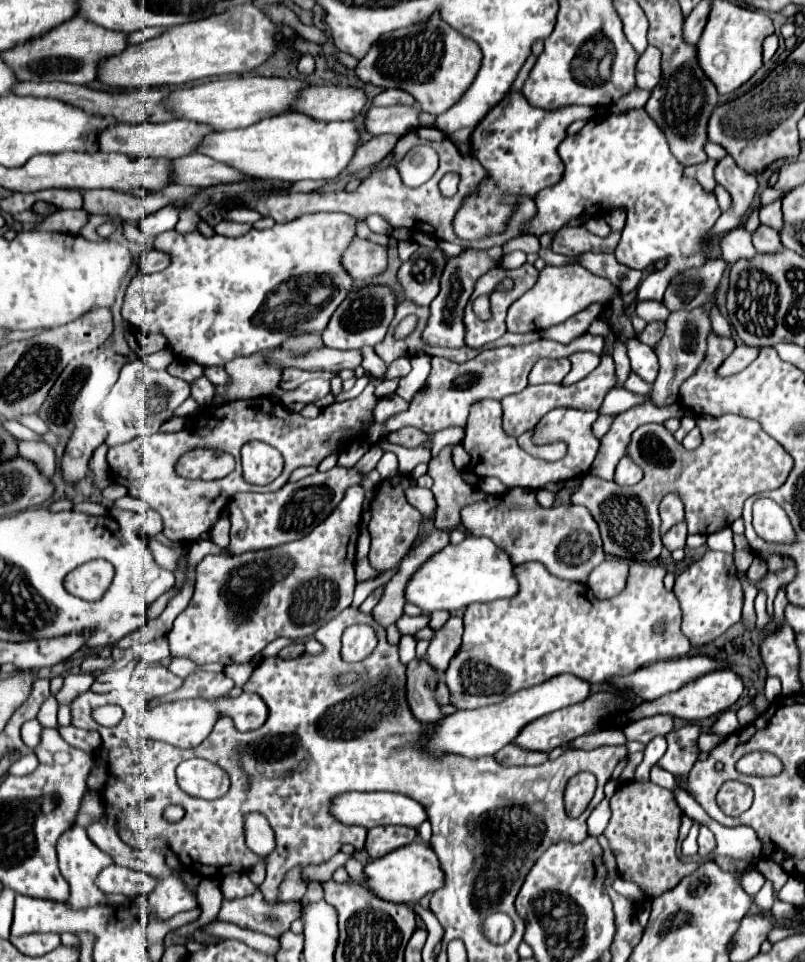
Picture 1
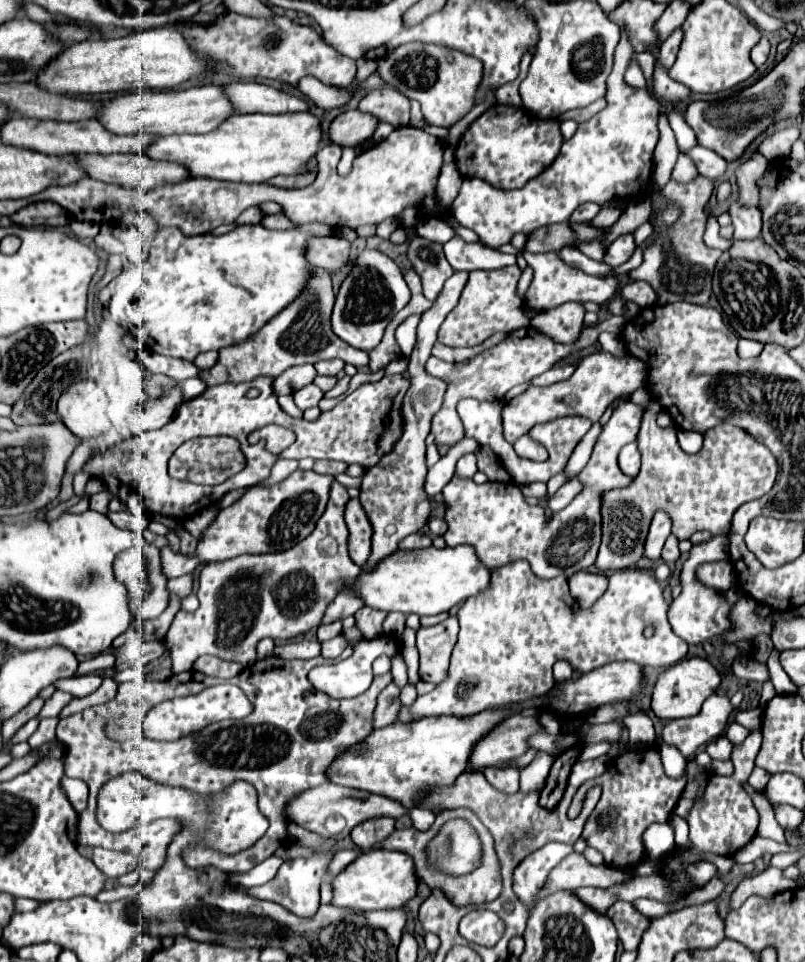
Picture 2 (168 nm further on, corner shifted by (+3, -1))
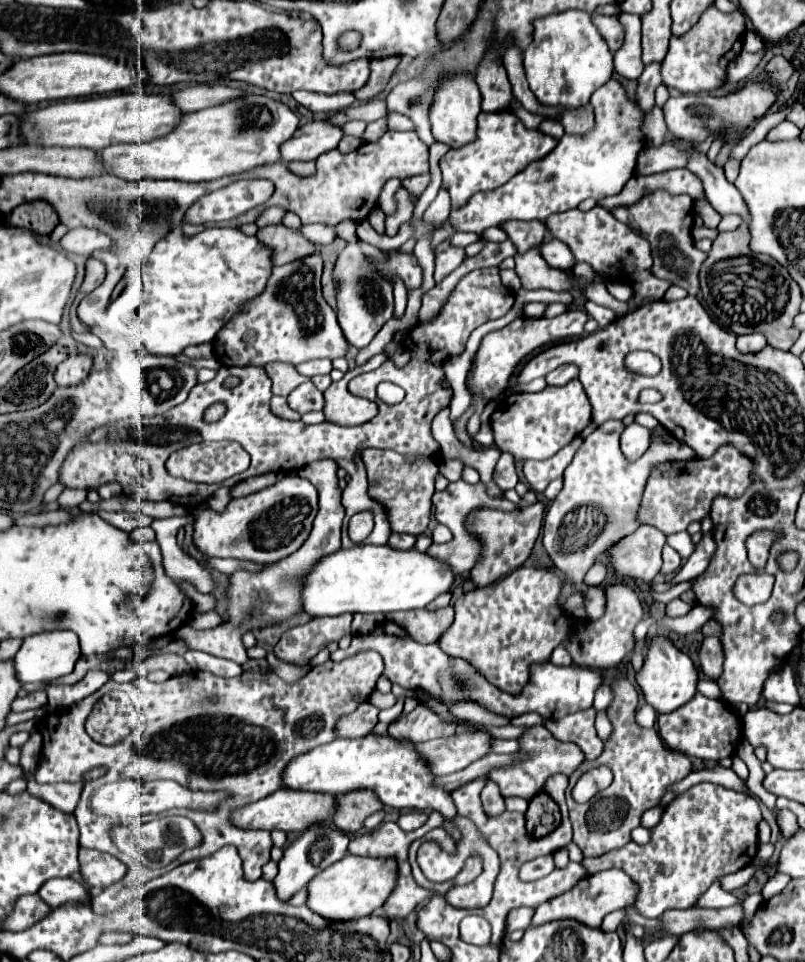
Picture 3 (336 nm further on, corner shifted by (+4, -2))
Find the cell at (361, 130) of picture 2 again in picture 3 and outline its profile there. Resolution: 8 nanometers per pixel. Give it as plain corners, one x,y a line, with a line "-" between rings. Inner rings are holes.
328,119
312,121
302,125
290,141
282,145
282,161
312,161
318,155
336,149
338,141
344,137
344,131
338,125
332,125

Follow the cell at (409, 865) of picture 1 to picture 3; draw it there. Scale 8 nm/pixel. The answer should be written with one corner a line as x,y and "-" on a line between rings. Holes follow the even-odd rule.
348,855
308,883
308,907
330,921
352,921
368,917
384,905
396,885
396,859
392,857
356,857

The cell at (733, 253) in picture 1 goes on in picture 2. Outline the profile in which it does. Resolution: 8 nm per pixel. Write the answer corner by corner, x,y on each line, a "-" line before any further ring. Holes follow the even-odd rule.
709,216
709,220
707,220
703,242
711,248
717,248
717,250
727,250
731,246
731,240
725,240
719,236
719,224
717,224
715,216

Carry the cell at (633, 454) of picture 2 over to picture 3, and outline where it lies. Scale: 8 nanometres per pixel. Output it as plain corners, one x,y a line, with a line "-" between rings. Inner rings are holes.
632,423
624,429
622,433
622,439
620,439
620,445
622,445
622,453
628,461
636,461
640,459
646,451
648,451
648,445
650,445
650,431
644,429
642,425
638,423

